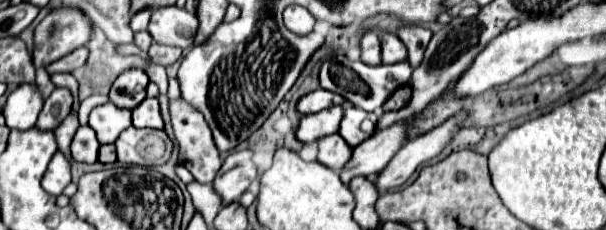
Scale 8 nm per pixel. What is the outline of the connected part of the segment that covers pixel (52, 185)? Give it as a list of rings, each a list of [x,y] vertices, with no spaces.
[[[57,151],[43,175],[43,189],[51,195],[61,195],[63,189],[71,183],[71,165],[69,161],[63,157],[61,151]]]

